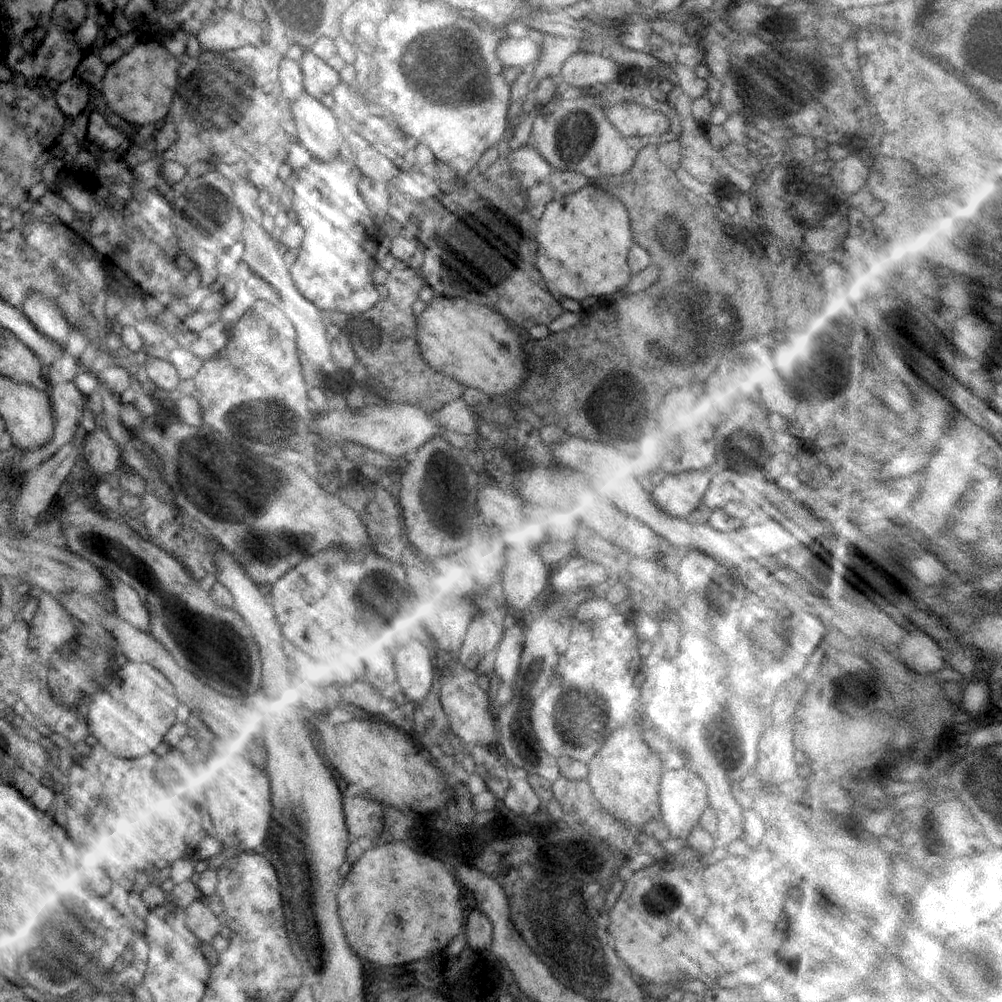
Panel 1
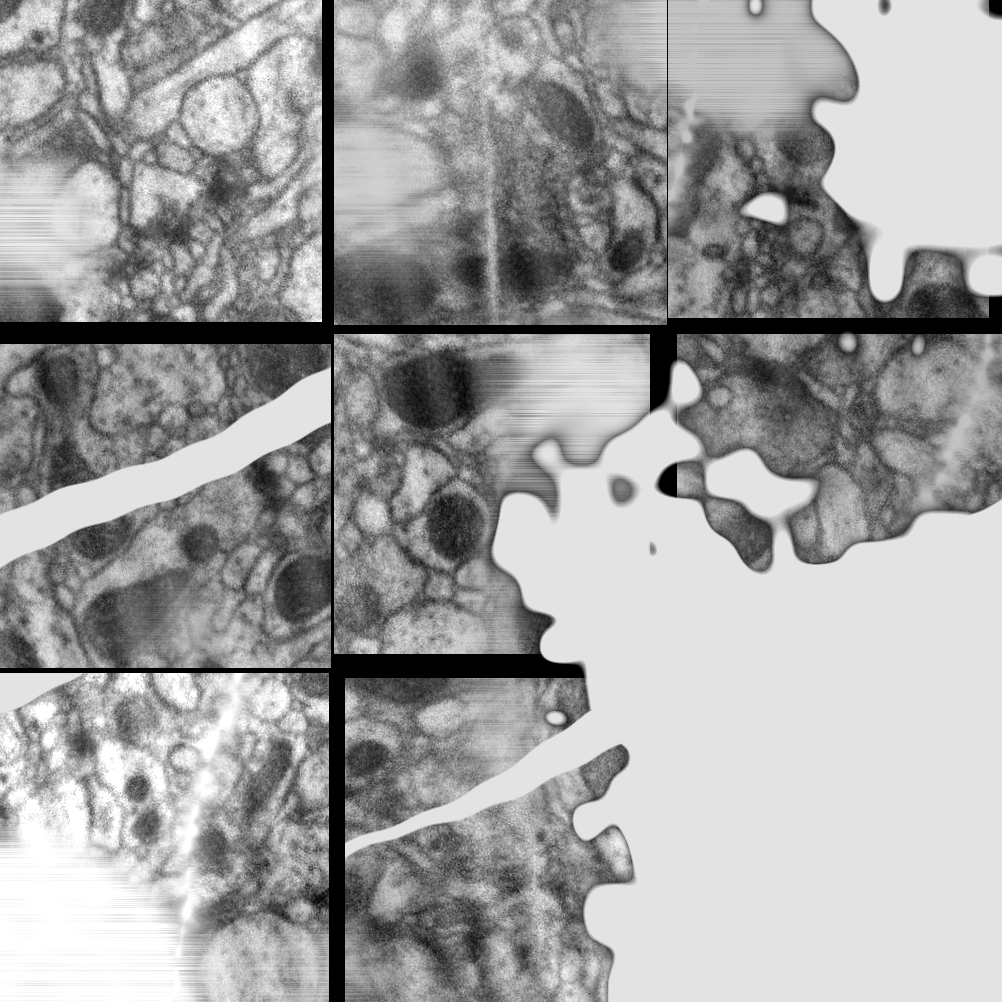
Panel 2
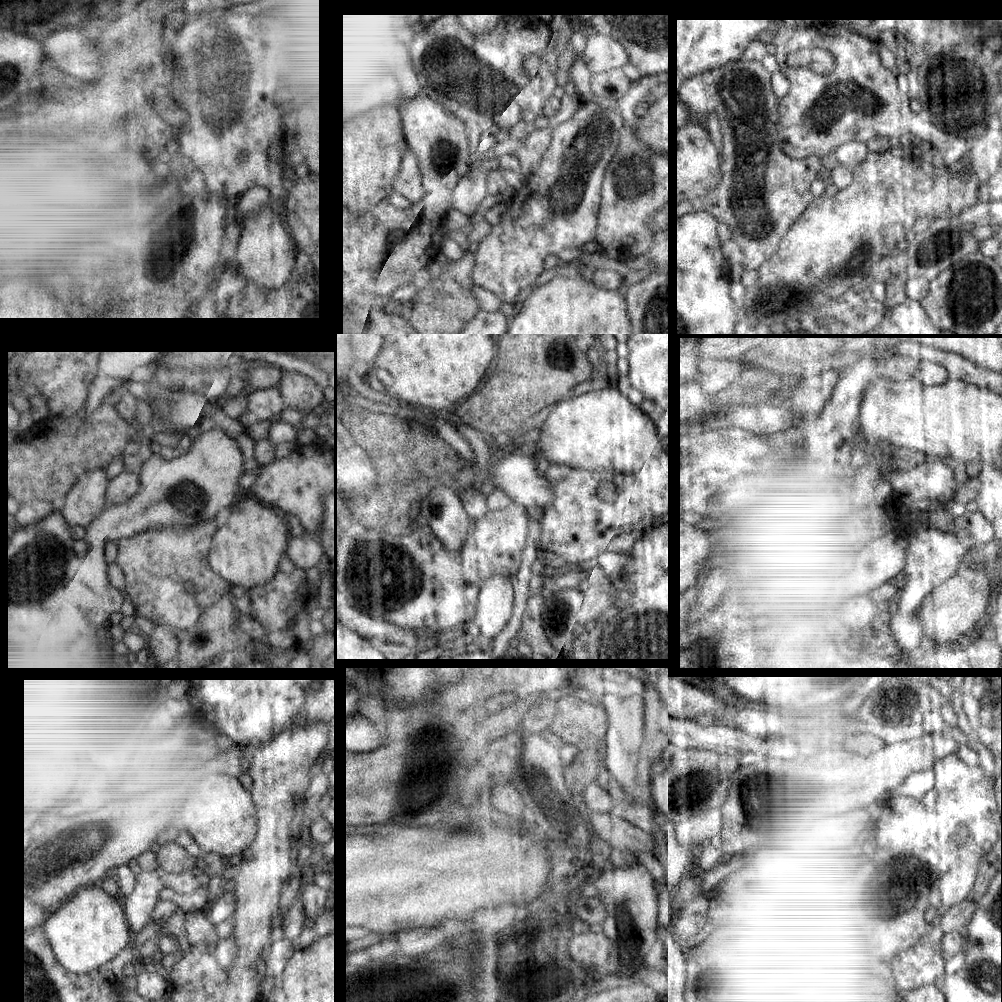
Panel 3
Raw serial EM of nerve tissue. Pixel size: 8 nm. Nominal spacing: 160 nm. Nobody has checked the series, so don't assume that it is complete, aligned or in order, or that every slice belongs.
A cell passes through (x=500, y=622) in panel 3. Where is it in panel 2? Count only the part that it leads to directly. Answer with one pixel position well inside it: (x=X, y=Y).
(x=842, y=500)

